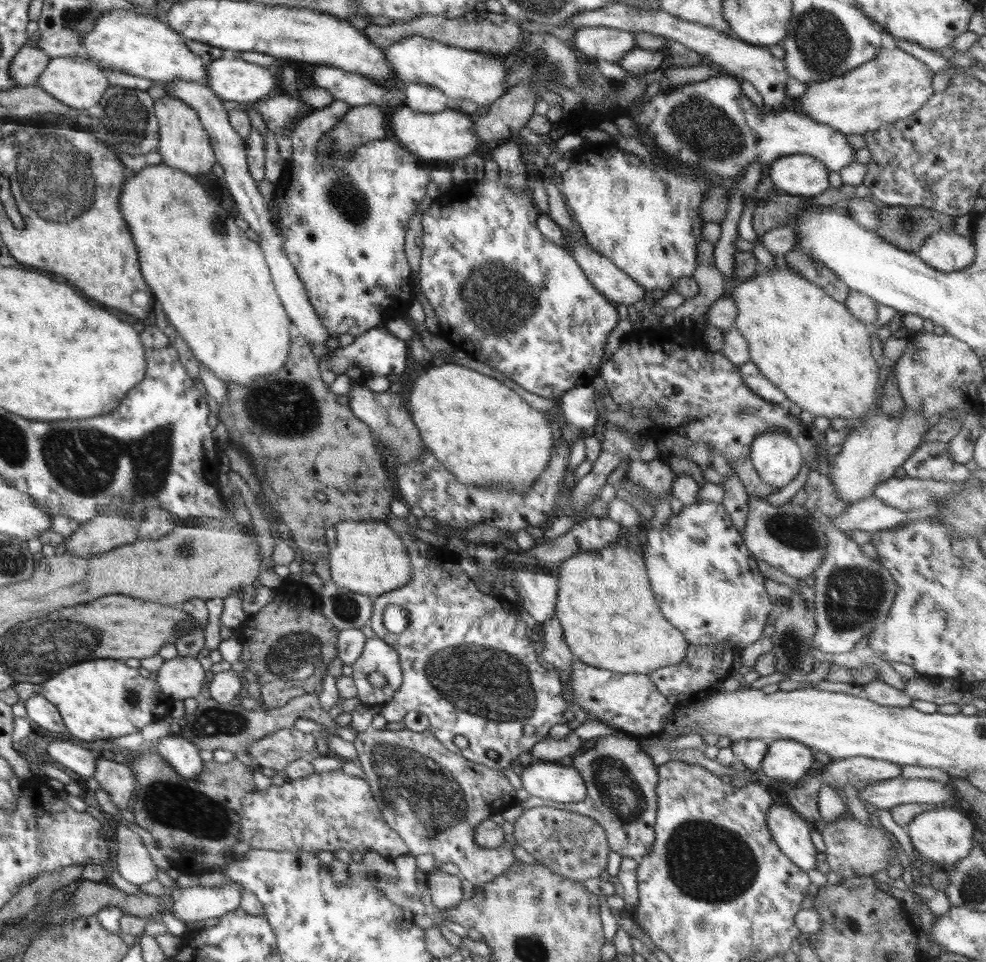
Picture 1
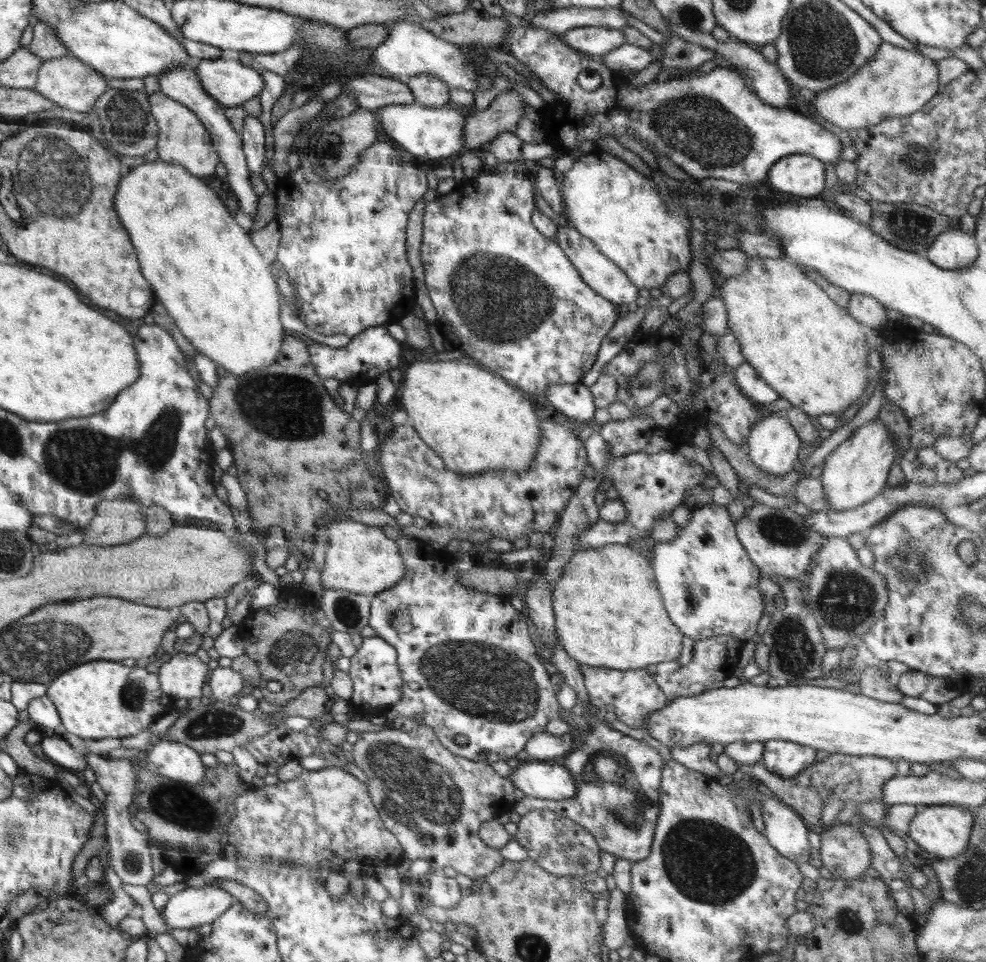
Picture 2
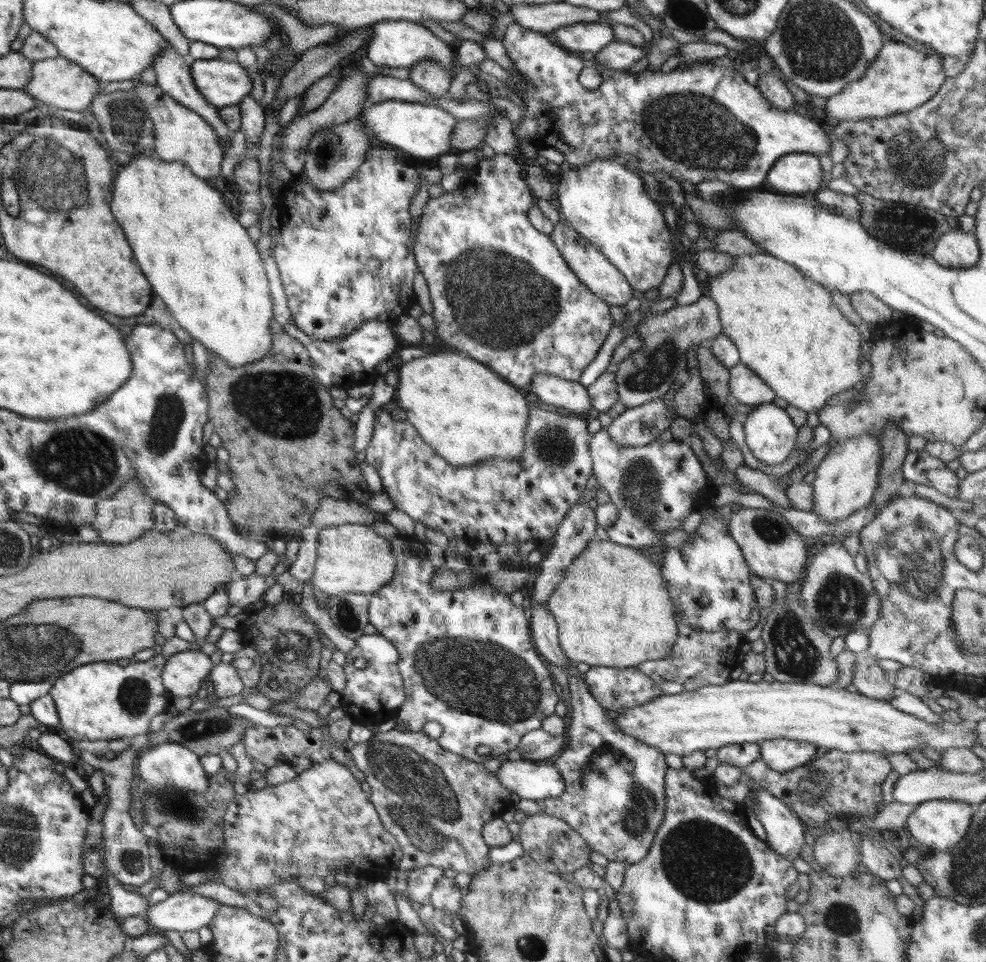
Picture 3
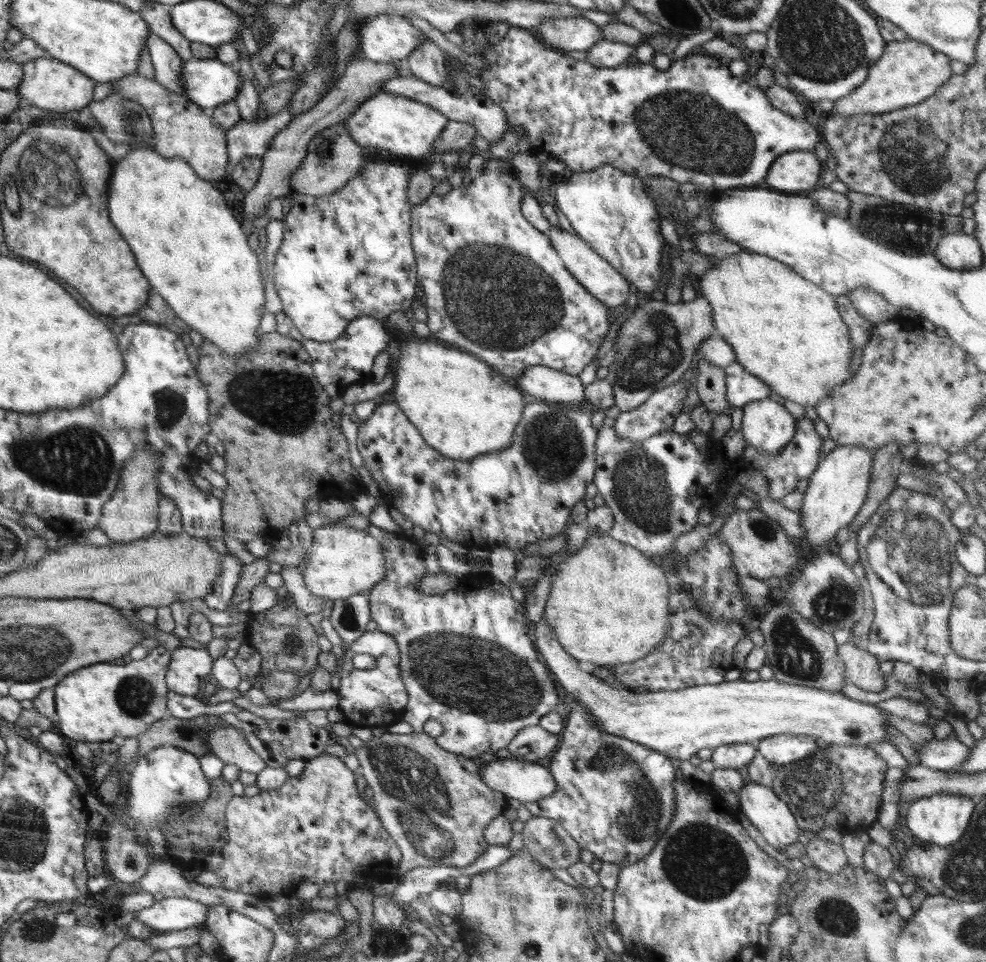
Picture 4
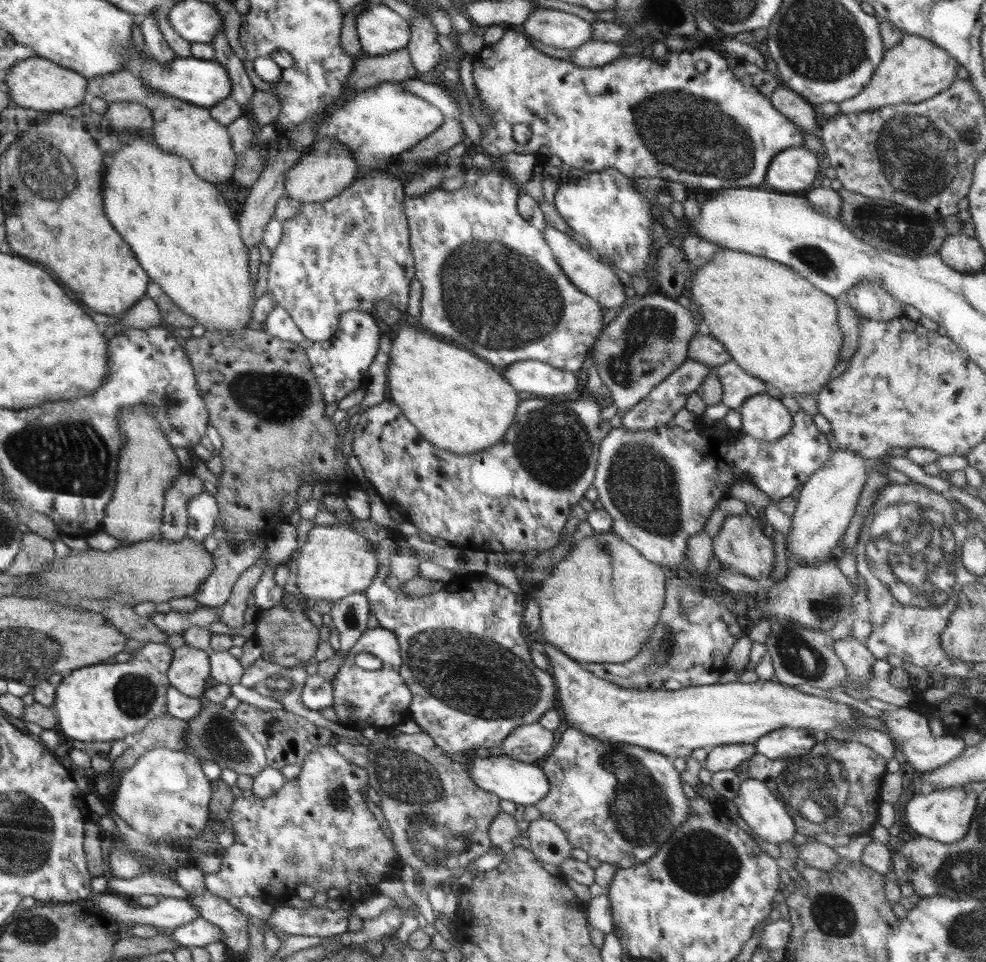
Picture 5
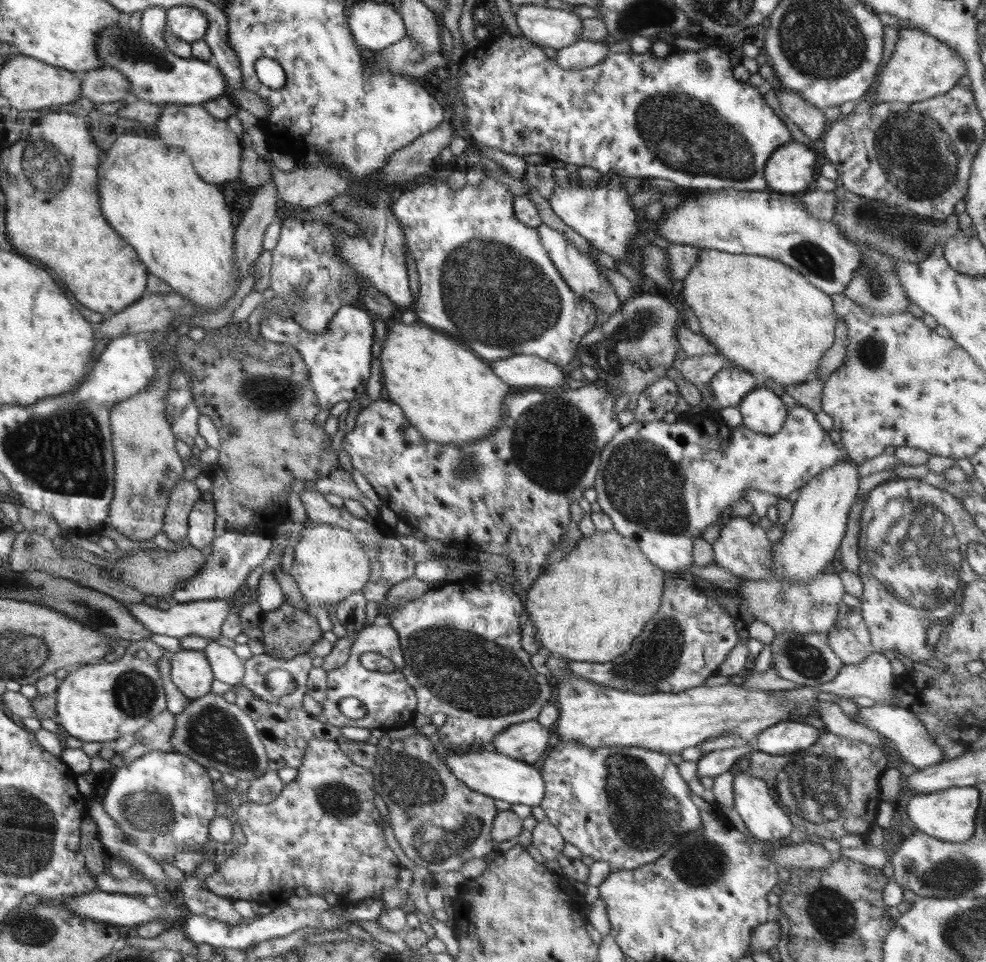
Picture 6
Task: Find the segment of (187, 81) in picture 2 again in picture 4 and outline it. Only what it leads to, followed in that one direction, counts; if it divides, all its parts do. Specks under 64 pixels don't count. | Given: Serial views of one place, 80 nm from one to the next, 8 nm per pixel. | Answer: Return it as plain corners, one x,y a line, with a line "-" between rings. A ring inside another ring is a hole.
153,34
148,38
147,44
153,67
155,68
155,80
168,90
185,96
183,84
181,84
181,70
184,60
162,38

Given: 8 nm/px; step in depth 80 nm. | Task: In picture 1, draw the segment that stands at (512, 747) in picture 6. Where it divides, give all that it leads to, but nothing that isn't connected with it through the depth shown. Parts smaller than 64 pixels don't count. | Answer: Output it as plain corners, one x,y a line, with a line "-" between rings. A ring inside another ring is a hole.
571,732
566,738
558,740
550,736
539,740
530,750
533,761
557,762
563,756
574,756
582,745
582,740
576,733

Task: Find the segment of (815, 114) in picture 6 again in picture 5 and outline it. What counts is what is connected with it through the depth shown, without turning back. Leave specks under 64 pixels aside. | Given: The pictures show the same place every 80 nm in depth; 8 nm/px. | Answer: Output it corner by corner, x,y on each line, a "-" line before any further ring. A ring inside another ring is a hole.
780,84
772,91
770,100
778,112
804,131
811,133
817,127
813,105
792,89

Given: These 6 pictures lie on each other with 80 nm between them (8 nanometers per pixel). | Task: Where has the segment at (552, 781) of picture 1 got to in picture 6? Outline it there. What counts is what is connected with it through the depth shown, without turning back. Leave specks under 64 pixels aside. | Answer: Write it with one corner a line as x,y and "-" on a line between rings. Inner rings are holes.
498,751
467,752
463,754
447,753
443,758
450,772
470,789
491,798
530,807
539,806
545,795
545,782
541,772
531,764
510,758

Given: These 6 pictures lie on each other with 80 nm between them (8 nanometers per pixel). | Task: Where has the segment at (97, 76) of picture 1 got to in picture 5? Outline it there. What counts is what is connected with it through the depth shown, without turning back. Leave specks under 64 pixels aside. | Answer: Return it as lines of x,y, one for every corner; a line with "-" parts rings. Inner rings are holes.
34,55
16,62
7,70
3,87
7,89
11,102
16,106
60,112
62,108
72,108
84,103
89,98
88,84
85,75
78,71

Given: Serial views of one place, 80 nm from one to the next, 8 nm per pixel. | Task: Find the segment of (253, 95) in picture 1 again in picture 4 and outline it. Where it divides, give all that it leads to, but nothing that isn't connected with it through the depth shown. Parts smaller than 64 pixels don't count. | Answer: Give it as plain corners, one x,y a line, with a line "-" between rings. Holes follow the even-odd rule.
189,58
182,63
181,84
185,96
209,111
237,97
242,78
234,65
220,59

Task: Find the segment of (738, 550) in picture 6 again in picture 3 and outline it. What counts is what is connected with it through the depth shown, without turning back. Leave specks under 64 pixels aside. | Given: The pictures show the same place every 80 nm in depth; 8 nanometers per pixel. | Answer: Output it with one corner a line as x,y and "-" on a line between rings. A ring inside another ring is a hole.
741,508
731,514
728,532
740,547
746,564
752,575
771,581
781,580
784,583
800,581
811,559
810,543
806,536
800,536
788,521
775,510
763,508

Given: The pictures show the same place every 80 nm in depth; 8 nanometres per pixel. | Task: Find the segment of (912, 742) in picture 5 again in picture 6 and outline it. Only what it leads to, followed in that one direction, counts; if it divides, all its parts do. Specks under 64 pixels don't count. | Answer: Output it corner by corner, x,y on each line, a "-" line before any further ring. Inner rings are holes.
876,702
871,707
858,707
857,715
857,722
862,726
873,728
892,743
895,743
895,748
900,754
899,760
901,763
909,762
917,769
925,769
944,760
944,751
939,745
936,745
934,739
928,734
923,722
905,708
890,706
884,702

